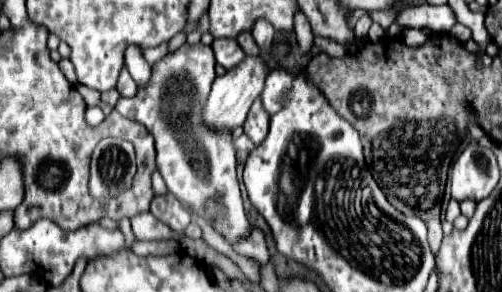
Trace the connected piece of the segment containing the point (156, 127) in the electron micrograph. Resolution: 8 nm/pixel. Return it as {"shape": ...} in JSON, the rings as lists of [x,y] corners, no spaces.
{"shape":[[[203,42],[193,44],[193,46],[183,44],[175,52],[169,52],[159,62],[155,62],[151,70],[153,72],[151,72],[149,82],[145,86],[139,86],[135,96],[119,98],[119,102],[115,104],[115,110],[121,116],[129,118],[129,120],[141,122],[153,134],[155,150],[157,150],[157,168],[159,168],[169,192],[173,192],[189,210],[203,212],[203,202],[207,198],[217,198],[227,206],[227,214],[223,218],[219,218],[219,220],[213,220],[213,228],[231,244],[231,242],[239,240],[241,236],[245,236],[249,232],[249,220],[247,220],[247,216],[243,212],[239,182],[237,182],[237,176],[235,176],[235,146],[233,146],[231,130],[221,132],[221,130],[215,130],[215,128],[207,126],[201,120],[203,106],[207,102],[211,84],[215,80],[215,56],[213,56],[213,50],[211,50],[211,46],[205,46]]]}

